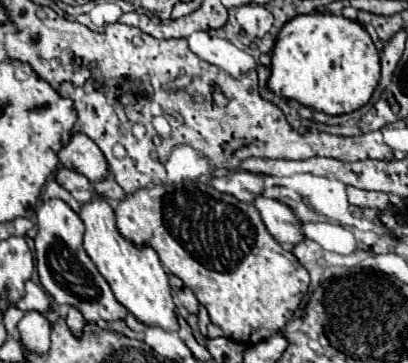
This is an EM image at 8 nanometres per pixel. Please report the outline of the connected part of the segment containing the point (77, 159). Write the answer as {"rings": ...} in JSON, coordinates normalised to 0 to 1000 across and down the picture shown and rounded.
{"rings":[[[179,369],[150,408],[145,441],[159,463],[208,479],[223,501],[248,501],[267,485],[267,446],[257,446],[243,402],[208,369]]]}

